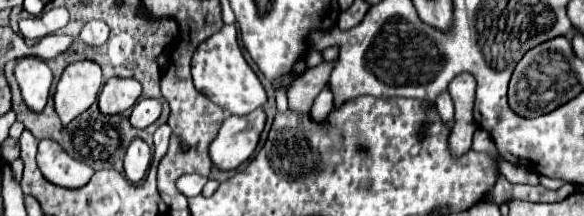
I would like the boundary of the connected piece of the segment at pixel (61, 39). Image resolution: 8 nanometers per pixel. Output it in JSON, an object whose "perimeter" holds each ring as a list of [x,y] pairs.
{"perimeter":[[[52,34],[52,36],[42,38],[36,46],[32,46],[32,54],[34,54],[34,56],[40,56],[40,58],[44,58],[44,60],[48,60],[48,58],[54,58],[56,54],[64,52],[70,44],[72,44],[72,38],[70,38],[70,36]]]}

